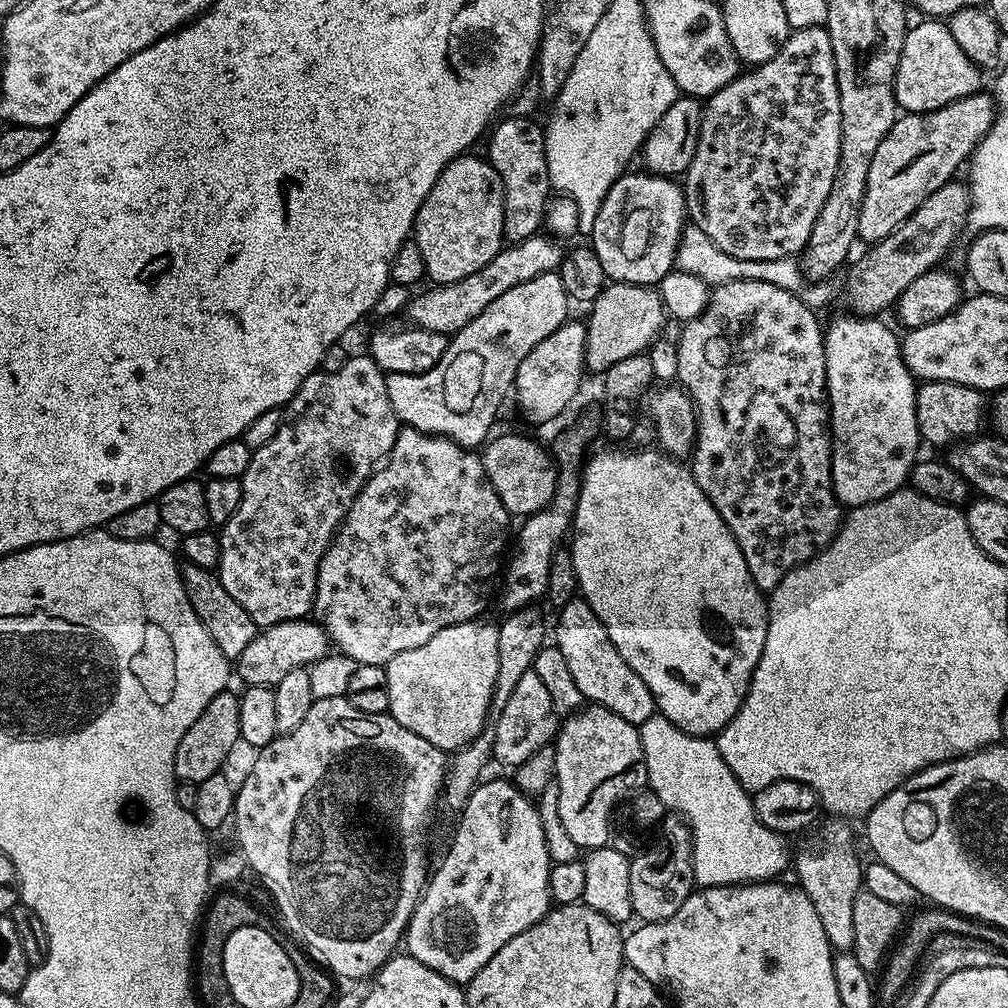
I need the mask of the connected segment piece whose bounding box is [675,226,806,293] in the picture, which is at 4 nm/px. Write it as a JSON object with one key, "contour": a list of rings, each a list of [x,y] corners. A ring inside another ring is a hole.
{"contour":[[[695,226],[685,227],[684,233],[680,236],[680,245],[676,251],[675,267],[681,272],[689,272],[702,279],[709,286],[734,282],[735,280],[757,280],[758,282],[770,282],[787,292],[799,293],[800,287],[806,284],[806,277],[802,271],[802,264],[799,259],[791,256],[774,258],[768,261],[744,261],[731,257],[725,251],[710,240],[705,231]]]}

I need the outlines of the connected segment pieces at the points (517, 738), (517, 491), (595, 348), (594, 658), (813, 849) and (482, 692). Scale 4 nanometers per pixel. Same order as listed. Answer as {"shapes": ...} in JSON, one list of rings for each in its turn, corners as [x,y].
{"shapes":[[[[532,671],[522,674],[518,686],[510,694],[506,706],[495,717],[496,728],[492,733],[492,755],[495,763],[515,766],[526,762],[534,750],[553,743],[558,731],[558,717],[554,706],[550,702],[550,693],[546,691],[546,685],[538,679],[538,674]]],[[[496,436],[483,445],[484,476],[498,494],[509,517],[532,516],[552,501],[556,492],[557,469],[553,461],[528,436]]],[[[609,283],[590,305],[586,330],[584,367],[589,373],[603,374],[614,362],[622,358],[639,356],[649,351],[648,347],[660,336],[664,328],[666,311],[663,298],[655,287],[647,284]]],[[[575,598],[559,608],[558,616],[554,644],[562,650],[574,683],[578,690],[582,690],[585,701],[614,710],[618,718],[626,718],[631,724],[645,724],[656,712],[654,698],[650,690],[646,690],[646,682],[626,666],[622,654],[618,654],[614,642],[610,642],[610,634],[606,634],[606,626],[602,626],[598,614],[590,610],[583,598]]],[[[844,818],[824,819],[815,825],[812,841],[797,856],[795,853],[794,872],[796,868],[796,876],[800,879],[797,880],[798,886],[808,895],[810,902],[814,902],[833,949],[848,950],[854,938],[854,898],[862,891],[862,860],[852,849],[852,828],[848,825],[851,823]]],[[[477,618],[467,620],[466,622],[458,622],[454,626],[446,626],[446,630],[438,630],[438,634],[434,634],[434,638],[430,638],[430,642],[425,642],[422,646],[417,646],[414,650],[405,650],[403,654],[394,654],[394,658],[390,658],[390,662],[386,665],[388,682],[389,682],[389,706],[387,711],[402,726],[406,726],[406,730],[414,730],[414,734],[418,734],[418,738],[426,738],[426,742],[434,742],[434,746],[443,748],[445,753],[455,753],[456,749],[464,748],[472,740],[475,740],[481,732],[485,731],[484,724],[490,720],[490,709],[492,706],[492,695],[494,694],[494,678],[498,678],[498,627],[495,623],[484,620],[485,618]]]]}

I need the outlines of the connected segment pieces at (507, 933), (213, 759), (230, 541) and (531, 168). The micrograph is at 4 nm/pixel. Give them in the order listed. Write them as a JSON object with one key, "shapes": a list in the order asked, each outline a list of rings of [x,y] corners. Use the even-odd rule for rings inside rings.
{"shapes":[[[[511,779],[487,780],[477,784],[463,808],[459,809],[460,821],[456,824],[452,845],[449,846],[448,853],[445,854],[444,861],[440,864],[440,869],[437,872],[435,869],[431,873],[430,879],[425,883],[424,894],[416,904],[406,933],[407,955],[418,958],[418,962],[430,966],[430,970],[442,974],[447,980],[452,980],[461,986],[467,985],[468,981],[478,974],[478,970],[482,970],[482,966],[486,966],[486,962],[490,962],[490,958],[494,958],[494,954],[498,954],[498,950],[502,950],[502,946],[506,946],[506,942],[510,942],[510,938],[522,934],[522,930],[537,924],[548,913],[548,909],[553,903],[552,895],[548,889],[548,872],[552,869],[553,863],[548,857],[546,840],[542,834],[542,822],[533,797],[524,795]]],[[[232,690],[219,692],[198,714],[198,722],[182,734],[182,742],[178,742],[178,750],[174,754],[174,770],[176,771],[177,781],[185,784],[198,785],[206,782],[210,774],[221,771],[228,760],[228,755],[235,750],[236,744],[241,743],[240,727],[238,726],[238,710],[240,709],[239,695]]],[[[361,354],[361,356],[349,355],[346,366],[342,366],[342,370],[311,372],[302,382],[300,389],[284,405],[282,409],[284,417],[282,418],[282,426],[278,426],[278,434],[274,434],[274,438],[270,438],[270,442],[266,442],[266,446],[253,451],[250,466],[239,479],[242,486],[242,502],[238,502],[238,510],[234,510],[234,518],[227,520],[218,532],[220,537],[218,575],[222,586],[226,586],[226,594],[230,594],[230,598],[234,598],[234,602],[238,602],[238,606],[242,606],[242,610],[246,610],[246,614],[250,614],[250,618],[256,624],[257,629],[269,628],[278,622],[303,620],[313,611],[316,603],[318,566],[331,545],[337,528],[344,521],[344,516],[356,501],[357,494],[364,489],[365,482],[376,471],[381,461],[390,454],[390,450],[396,441],[396,435],[402,427],[394,414],[394,406],[390,406],[390,394],[386,394],[385,375],[382,369],[372,361],[371,356],[367,354]]],[[[511,115],[504,121],[501,119],[491,129],[487,137],[489,140],[486,159],[494,166],[494,170],[498,170],[498,178],[502,178],[504,239],[508,242],[515,242],[537,235],[545,227],[545,212],[550,201],[550,185],[544,157],[544,128],[528,120],[532,118],[527,115]]]]}

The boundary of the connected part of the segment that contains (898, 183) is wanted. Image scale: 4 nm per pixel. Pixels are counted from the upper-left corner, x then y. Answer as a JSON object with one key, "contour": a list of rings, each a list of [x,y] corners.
{"contour":[[[978,91],[933,112],[904,114],[894,122],[890,134],[882,138],[878,150],[874,150],[874,158],[870,158],[870,174],[866,174],[866,190],[856,227],[861,241],[885,240],[930,194],[965,167],[976,143],[996,120],[996,101],[986,92]]]}

